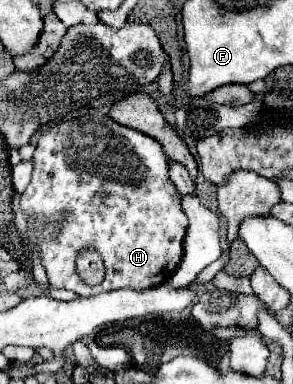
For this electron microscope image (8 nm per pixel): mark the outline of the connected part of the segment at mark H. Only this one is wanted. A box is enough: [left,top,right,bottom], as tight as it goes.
[20,114,188,296]

